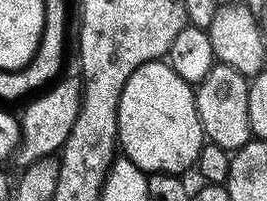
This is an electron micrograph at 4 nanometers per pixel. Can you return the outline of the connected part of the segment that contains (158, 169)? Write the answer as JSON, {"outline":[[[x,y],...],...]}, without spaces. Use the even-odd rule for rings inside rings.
{"outline":[[[164,60],[149,61],[140,65],[127,79],[117,108],[117,143],[120,152],[146,175],[151,173],[176,173],[185,175],[199,159],[199,151],[206,144],[205,132],[199,123],[195,107],[195,89],[180,77]]]}

